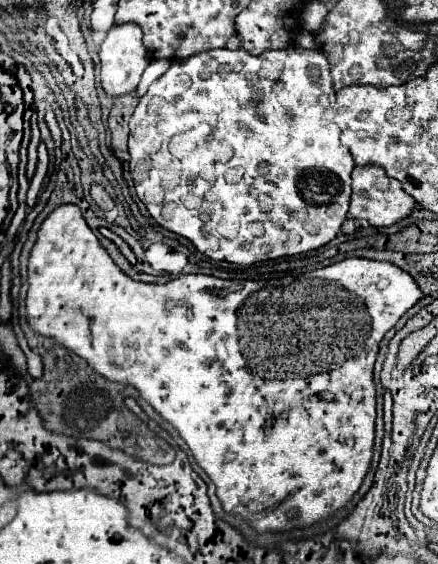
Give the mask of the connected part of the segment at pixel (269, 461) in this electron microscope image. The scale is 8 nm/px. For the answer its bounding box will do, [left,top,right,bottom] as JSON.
[27,205,421,533]

